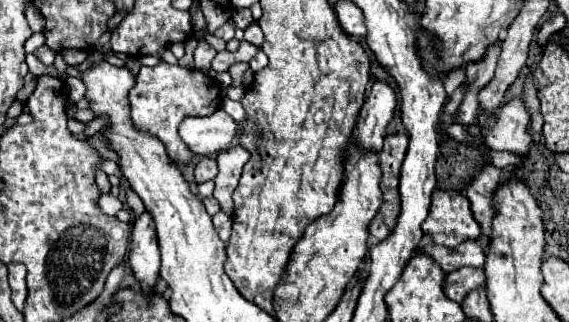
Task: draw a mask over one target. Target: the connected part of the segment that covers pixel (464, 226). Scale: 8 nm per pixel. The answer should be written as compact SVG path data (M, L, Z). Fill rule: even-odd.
M445 189L433 191L431 209L421 229L433 239L433 243L445 247L457 247L459 243L479 239L481 235L481 227L469 209L469 199L459 191Z

